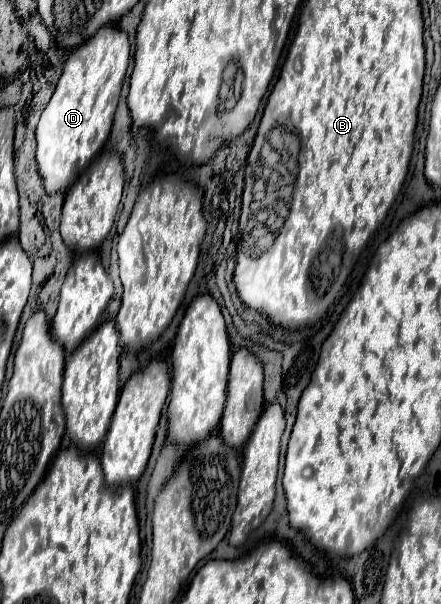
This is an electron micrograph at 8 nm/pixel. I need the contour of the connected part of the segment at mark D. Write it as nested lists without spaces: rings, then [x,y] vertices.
[[[116,26],[100,28],[84,46],[68,56],[54,96],[36,128],[36,162],[48,194],[66,192],[108,140],[128,60],[128,34]]]

